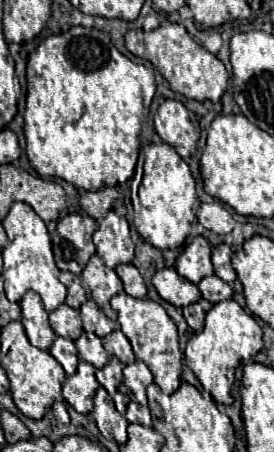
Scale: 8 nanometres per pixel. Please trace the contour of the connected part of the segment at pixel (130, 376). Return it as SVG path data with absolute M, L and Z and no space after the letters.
M135 360L133 364L127 364L123 368L123 376L125 376L125 386L135 394L137 402L145 406L147 404L145 388L153 382L153 374L147 368L147 364L141 362L141 360Z

